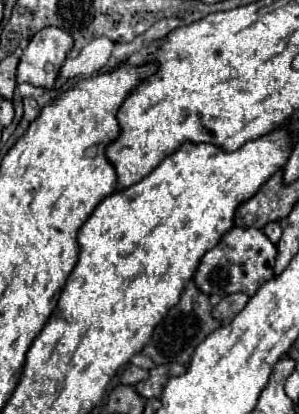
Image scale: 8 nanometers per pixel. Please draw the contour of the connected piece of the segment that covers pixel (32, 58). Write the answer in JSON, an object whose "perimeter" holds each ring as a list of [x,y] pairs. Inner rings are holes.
{"perimeter":[[[45,27],[35,33],[23,49],[17,67],[17,83],[51,89],[59,69],[73,47],[73,37],[59,27]]]}

